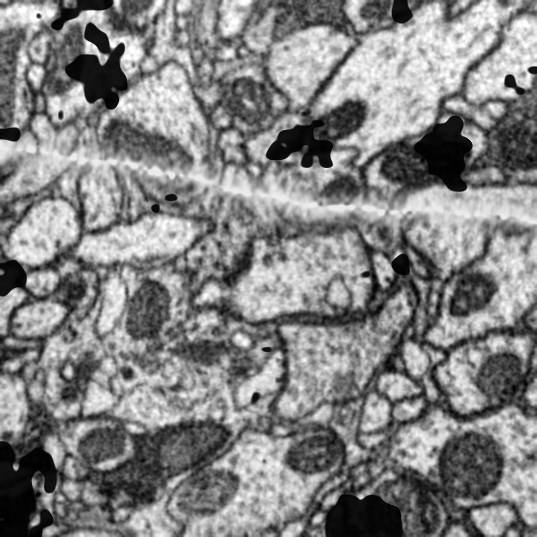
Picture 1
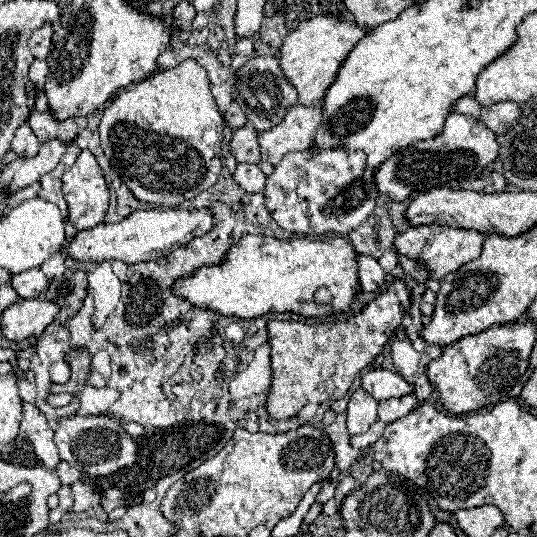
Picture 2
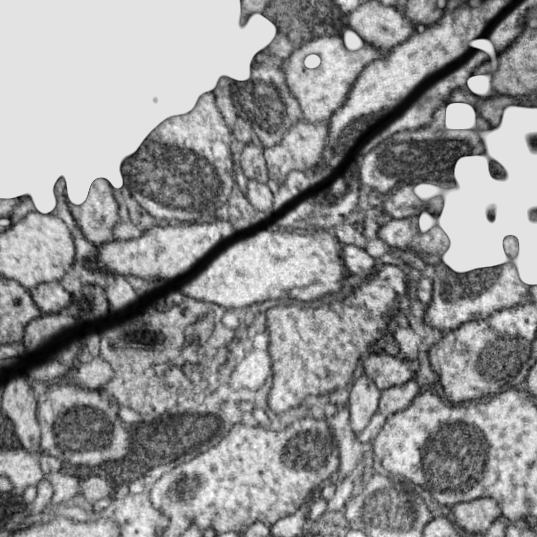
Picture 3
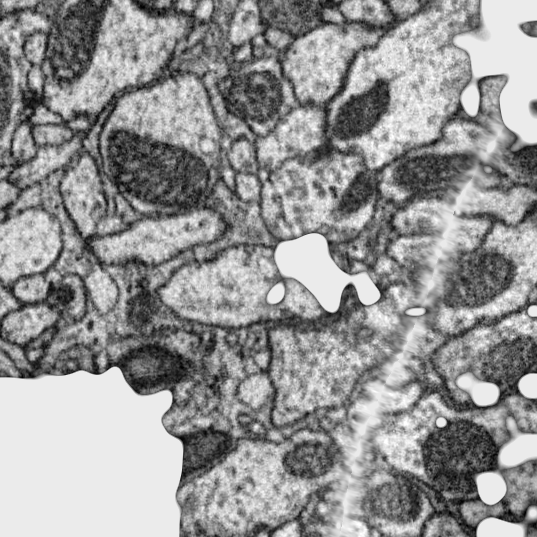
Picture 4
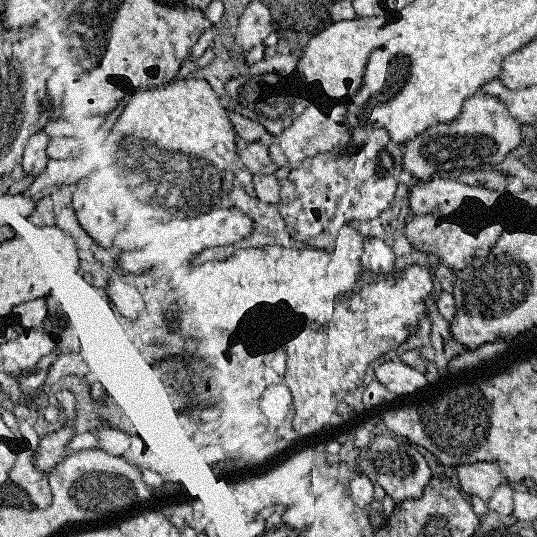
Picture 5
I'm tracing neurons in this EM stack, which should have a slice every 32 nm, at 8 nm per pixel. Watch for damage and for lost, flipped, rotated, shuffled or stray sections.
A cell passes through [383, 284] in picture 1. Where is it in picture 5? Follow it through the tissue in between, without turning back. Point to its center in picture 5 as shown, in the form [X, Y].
[377, 256]

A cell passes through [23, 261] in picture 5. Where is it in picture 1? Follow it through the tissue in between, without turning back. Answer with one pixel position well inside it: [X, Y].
[51, 228]

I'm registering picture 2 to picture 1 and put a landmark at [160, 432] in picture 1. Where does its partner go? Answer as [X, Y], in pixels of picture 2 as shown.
[153, 431]

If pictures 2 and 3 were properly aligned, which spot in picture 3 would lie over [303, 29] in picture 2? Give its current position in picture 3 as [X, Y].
[306, 47]

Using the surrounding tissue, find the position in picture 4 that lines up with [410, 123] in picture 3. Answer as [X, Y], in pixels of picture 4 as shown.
[421, 140]

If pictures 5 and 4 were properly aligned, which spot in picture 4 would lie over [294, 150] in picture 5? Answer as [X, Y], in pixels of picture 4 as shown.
[276, 151]

